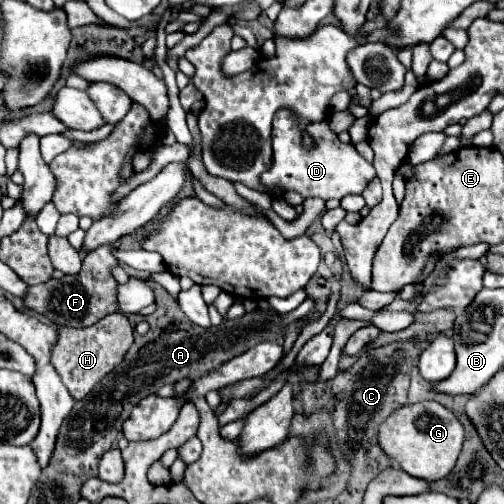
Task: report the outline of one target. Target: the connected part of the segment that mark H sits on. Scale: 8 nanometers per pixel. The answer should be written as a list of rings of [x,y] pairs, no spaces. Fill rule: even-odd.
[[[118,312],[104,316],[90,328],[58,328],[58,342],[52,352],[52,364],[74,400],[82,400],[102,376],[106,376],[114,366],[120,364],[122,356],[134,342],[132,334],[134,332],[128,318]]]

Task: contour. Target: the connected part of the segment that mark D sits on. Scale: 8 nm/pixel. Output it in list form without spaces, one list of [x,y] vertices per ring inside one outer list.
[[[278,112],[274,116],[274,130],[272,130],[272,146],[274,146],[274,164],[268,172],[262,174],[262,184],[268,188],[280,186],[282,190],[300,192],[306,198],[320,196],[324,200],[338,198],[342,200],[348,194],[362,194],[368,182],[376,176],[374,166],[366,162],[354,148],[354,144],[342,144],[338,136],[328,128],[326,122],[308,124],[306,132],[318,142],[312,150],[306,150],[302,144],[302,130],[298,122],[288,112]]]

